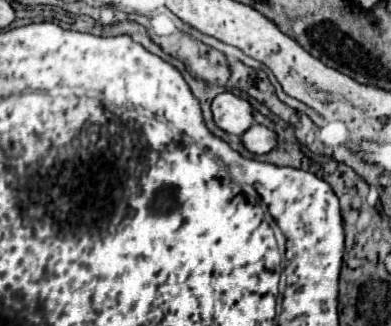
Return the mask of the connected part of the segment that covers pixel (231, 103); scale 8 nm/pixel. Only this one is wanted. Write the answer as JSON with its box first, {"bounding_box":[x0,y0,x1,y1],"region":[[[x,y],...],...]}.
{"bounding_box":[213,92,253,136],"region":[[[223,92],[213,100],[213,120],[227,134],[241,136],[249,130],[253,122],[253,106],[235,96],[233,92]]]}

